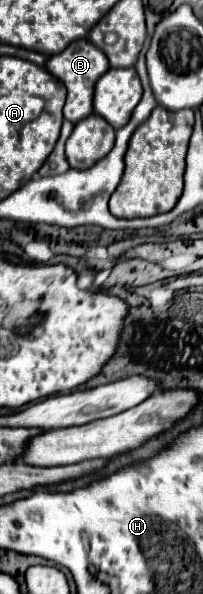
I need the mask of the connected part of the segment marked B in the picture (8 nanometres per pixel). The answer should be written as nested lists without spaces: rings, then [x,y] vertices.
[[[77,39],[65,51],[51,55],[47,59],[45,67],[51,75],[55,75],[67,87],[67,103],[65,103],[65,109],[63,109],[65,119],[69,119],[71,123],[77,123],[83,117],[91,115],[91,111],[93,111],[93,87],[95,87],[97,79],[109,69],[107,55],[99,47],[95,47],[91,41]]]

